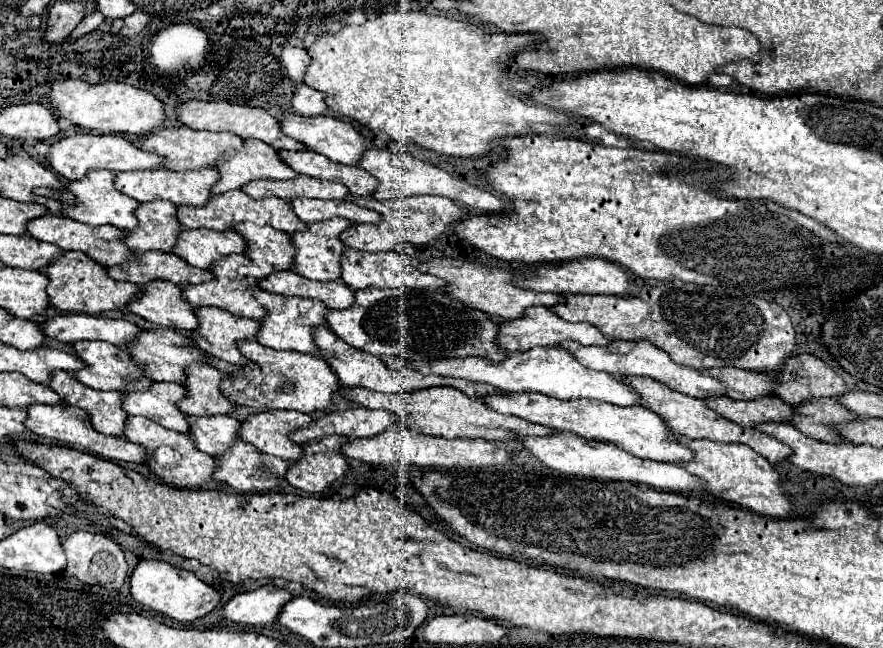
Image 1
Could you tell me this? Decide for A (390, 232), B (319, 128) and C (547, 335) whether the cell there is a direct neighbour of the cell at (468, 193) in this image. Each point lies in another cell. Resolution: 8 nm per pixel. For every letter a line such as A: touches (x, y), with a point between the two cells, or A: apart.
A: touches (400, 196)
B: touches (362, 155)
C: apart

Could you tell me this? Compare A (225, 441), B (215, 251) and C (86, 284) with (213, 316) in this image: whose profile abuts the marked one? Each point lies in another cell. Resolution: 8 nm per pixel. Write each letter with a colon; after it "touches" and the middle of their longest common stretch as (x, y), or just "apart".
A: apart
B: apart
C: apart

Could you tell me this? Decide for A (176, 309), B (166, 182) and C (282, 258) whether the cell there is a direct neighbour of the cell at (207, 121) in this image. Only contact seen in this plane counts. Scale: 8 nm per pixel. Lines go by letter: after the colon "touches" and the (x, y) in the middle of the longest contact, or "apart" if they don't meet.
A: apart
B: apart
C: apart

